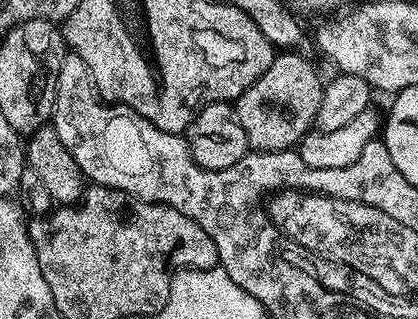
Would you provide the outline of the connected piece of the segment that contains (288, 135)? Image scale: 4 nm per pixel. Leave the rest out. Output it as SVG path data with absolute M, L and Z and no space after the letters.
M281 52L274 57L271 68L247 88L241 97L236 99L235 109L239 116L239 122L243 124L243 130L247 132L250 147L254 151L263 150L292 150L301 141L301 137L314 129L319 112L319 104L323 100L323 78L317 75L315 67L309 63L310 59L304 54L295 54L292 52Z

